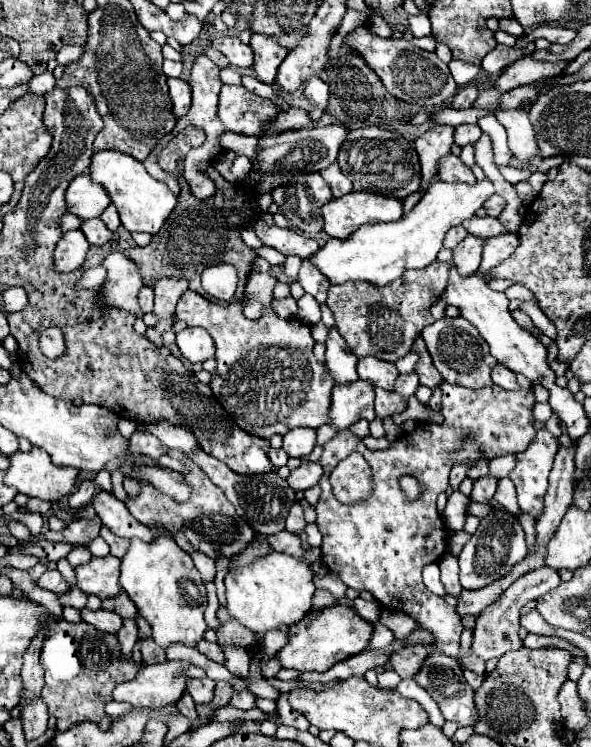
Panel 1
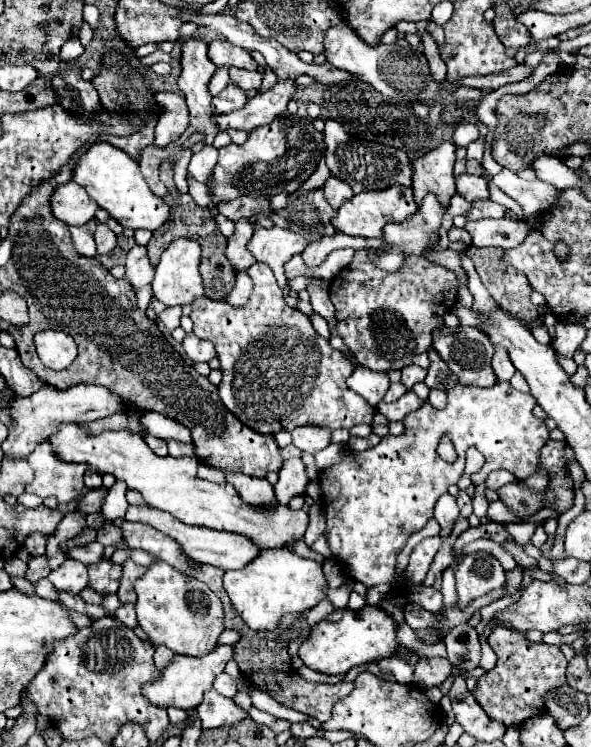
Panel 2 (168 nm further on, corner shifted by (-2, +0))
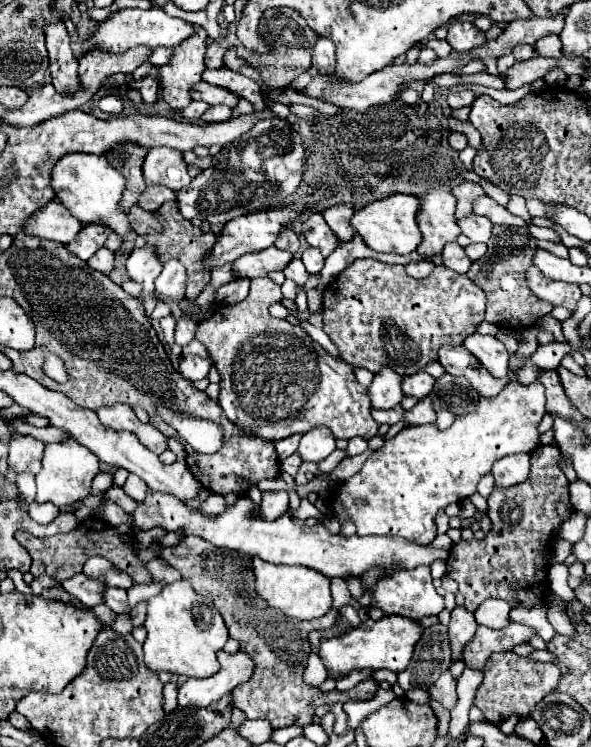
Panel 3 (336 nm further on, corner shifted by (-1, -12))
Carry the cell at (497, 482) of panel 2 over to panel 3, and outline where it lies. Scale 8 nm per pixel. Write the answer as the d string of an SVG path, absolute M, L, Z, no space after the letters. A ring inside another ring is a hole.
M514 454L498 460L492 466L494 486L496 488L510 488L514 484L520 484L528 478L530 472L530 456L528 454Z

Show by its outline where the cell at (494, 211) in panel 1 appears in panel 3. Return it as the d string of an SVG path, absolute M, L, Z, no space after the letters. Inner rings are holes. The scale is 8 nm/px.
M470 214L462 220L458 220L458 226L464 236L468 236L472 242L488 242L492 236L492 222L486 216Z

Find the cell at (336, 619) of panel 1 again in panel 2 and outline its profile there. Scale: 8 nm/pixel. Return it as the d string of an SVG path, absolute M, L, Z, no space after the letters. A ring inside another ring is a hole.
M365 604L361 610L355 610L355 612L349 608L335 610L313 628L309 640L301 644L299 656L303 664L309 666L311 670L317 670L329 676L347 674L357 664L369 664L375 660L385 660L395 656L399 648L395 640L397 626L399 624L393 620L393 616L379 606Z

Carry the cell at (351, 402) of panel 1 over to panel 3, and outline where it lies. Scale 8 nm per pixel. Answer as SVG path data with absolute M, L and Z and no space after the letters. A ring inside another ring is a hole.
M382 368L382 372L374 374L372 384L366 388L372 408L388 410L400 404L400 400L404 398L400 382L402 382L402 376L394 374L390 368Z

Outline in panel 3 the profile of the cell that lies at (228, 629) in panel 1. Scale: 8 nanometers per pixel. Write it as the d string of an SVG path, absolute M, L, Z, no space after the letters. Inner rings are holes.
M186 536L176 546L154 548L154 544L152 544L150 550L156 550L160 560L166 560L168 564L172 564L182 574L182 578L192 584L192 588L198 594L202 594L210 602L214 602L214 606L218 608L218 612L222 614L222 618L228 626L230 638L236 638L240 642L240 650L246 652L254 660L254 672L252 672L250 680L246 684L240 684L238 688L234 688L234 694L232 694L234 706L240 708L246 714L246 718L268 720L274 728L304 726L304 724L312 722L314 710L322 704L348 702L348 700L370 700L374 696L374 692L378 690L378 686L372 678L360 682L354 690L348 690L344 694L338 690L322 692L314 686L308 686L302 680L306 660L312 652L308 634L312 630L330 628L332 624L336 624L338 612L330 610L324 618L308 622L308 620L294 620L294 618L282 616L282 612L278 612L276 608L262 604L262 600L254 600L254 602L250 600L248 604L244 604L244 602L240 604L240 600L236 596L240 592L244 592L248 588L248 584L254 580L250 556L216 548L210 542L196 538L196 536Z

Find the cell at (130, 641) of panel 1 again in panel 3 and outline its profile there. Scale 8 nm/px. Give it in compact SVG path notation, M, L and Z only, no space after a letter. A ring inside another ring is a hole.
M140 602L138 606L134 606L130 610L130 618L132 618L132 626L138 628L144 624L144 614L146 614L146 602Z

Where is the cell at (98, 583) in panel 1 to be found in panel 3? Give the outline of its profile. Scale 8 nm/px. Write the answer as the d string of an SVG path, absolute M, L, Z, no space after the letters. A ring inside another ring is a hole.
M106 588L104 590L104 604L108 608L112 608L116 614L122 614L128 608L126 590L122 590L122 588Z

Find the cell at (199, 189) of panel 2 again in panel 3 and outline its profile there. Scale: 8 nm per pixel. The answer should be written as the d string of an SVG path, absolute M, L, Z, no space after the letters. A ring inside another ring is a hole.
M166 146L150 148L142 170L146 184L160 184L172 190L182 190L192 182L182 152Z

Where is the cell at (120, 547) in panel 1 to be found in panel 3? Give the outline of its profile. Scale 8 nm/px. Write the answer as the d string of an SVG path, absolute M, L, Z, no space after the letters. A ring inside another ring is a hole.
M154 558L146 564L146 570L150 572L154 582L176 582L176 580L180 580L180 572L176 568L172 568L166 560Z

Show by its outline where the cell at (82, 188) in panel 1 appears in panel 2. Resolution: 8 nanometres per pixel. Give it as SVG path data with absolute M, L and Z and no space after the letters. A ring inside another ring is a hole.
M73 180L61 184L51 194L51 212L67 226L81 226L93 220L97 204Z

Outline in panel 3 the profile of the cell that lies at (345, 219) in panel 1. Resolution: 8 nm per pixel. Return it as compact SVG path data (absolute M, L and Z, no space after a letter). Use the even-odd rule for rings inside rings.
M392 194L388 198L382 198L378 202L372 202L358 210L352 216L352 228L356 234L366 242L368 248L376 252L396 252L396 254L410 254L418 248L422 234L416 224L416 212L420 208L420 202L416 196L410 194Z

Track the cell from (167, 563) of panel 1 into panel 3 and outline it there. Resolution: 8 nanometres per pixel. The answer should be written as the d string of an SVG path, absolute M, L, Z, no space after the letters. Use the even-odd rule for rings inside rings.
M186 580L166 584L164 590L146 604L148 612L144 628L148 630L148 638L144 642L144 662L150 670L170 670L192 678L208 678L218 672L220 664L216 652L226 644L228 630L214 604L204 596L198 596Z

